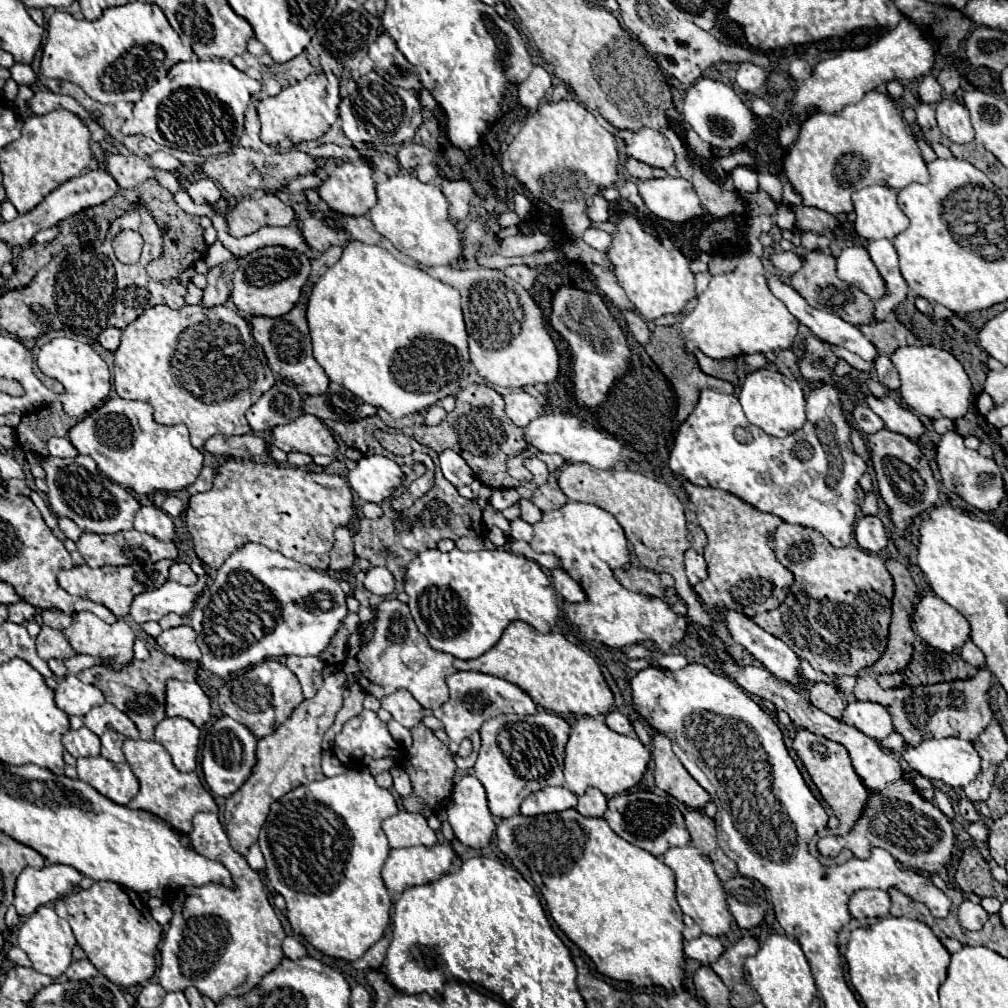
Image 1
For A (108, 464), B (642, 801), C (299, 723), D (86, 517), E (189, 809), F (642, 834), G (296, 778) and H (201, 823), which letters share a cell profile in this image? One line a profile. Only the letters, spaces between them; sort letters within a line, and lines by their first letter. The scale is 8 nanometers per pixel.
A
B F
C G
D
E
H

